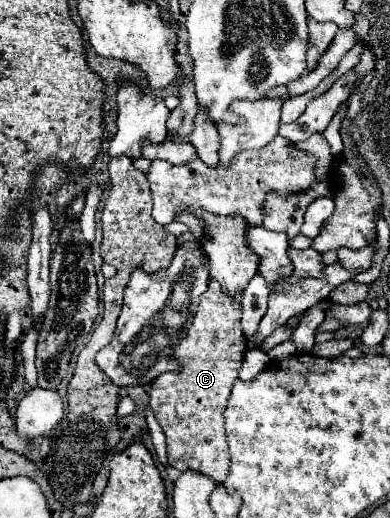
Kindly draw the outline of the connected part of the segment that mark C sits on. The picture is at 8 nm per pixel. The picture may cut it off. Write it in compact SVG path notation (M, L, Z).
M209 278L209 288L201 296L199 308L195 312L195 318L189 326L187 338L175 348L175 358L179 358L183 370L179 374L161 374L151 384L151 410L155 412L157 422L161 424L165 436L167 436L167 460L169 466L187 472L195 470L199 474L211 476L217 484L223 484L229 474L229 456L227 456L227 440L225 440L225 428L223 428L223 408L227 406L227 396L231 394L233 382L239 378L239 368L243 362L247 338L241 330L241 292L237 296L229 298L221 292L221 286L217 280Z

